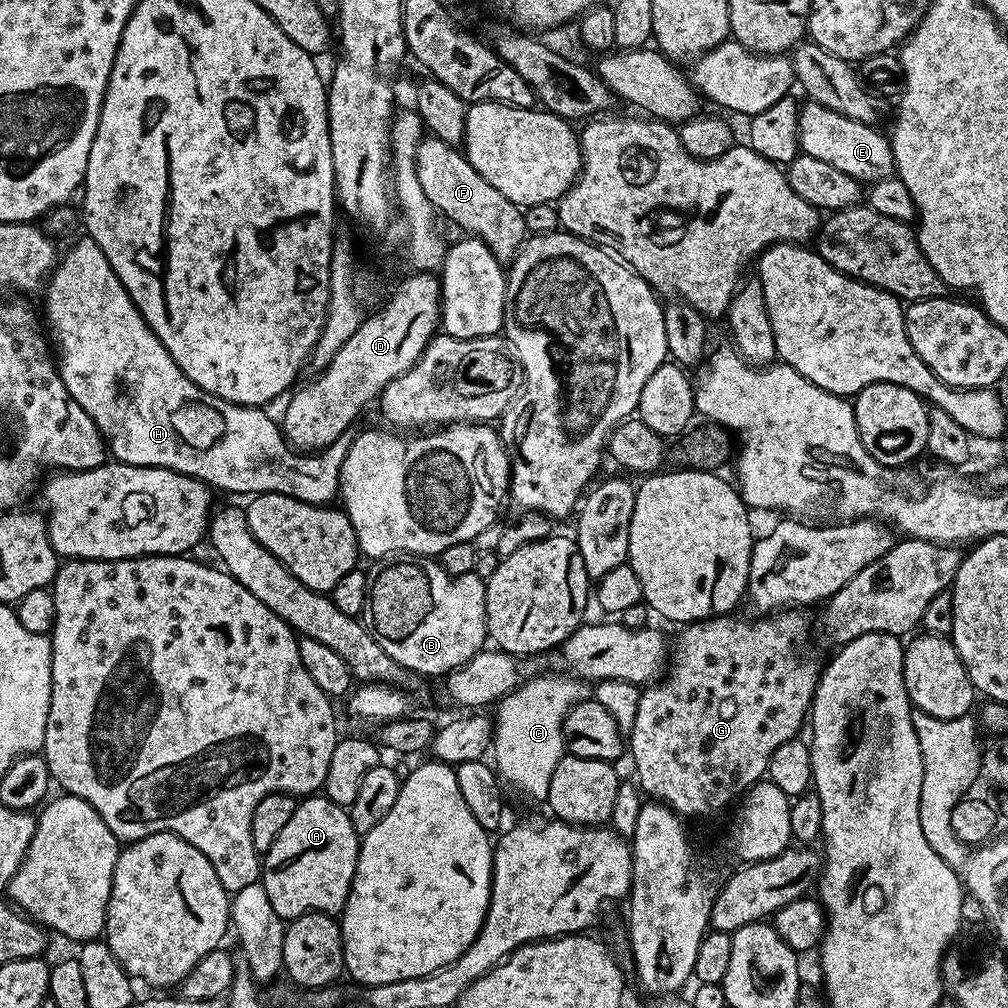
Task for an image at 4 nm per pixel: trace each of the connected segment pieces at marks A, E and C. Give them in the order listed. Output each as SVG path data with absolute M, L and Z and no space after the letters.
M312 794L297 803L290 822L278 830L274 846L262 856L262 883L274 911L285 922L297 920L308 912L336 914L348 901L348 891L356 873L356 859L360 857L361 837L354 830L348 809L338 806L323 794Z
M815 102L801 103L799 109L798 138L803 155L822 158L822 162L830 162L830 166L842 170L842 174L850 174L850 178L861 182L885 180L895 173L896 163L889 137L872 128L871 123L863 124L854 118L846 118Z
M541 674L528 680L495 705L494 756L498 776L532 800L547 801L554 766L566 754L564 719L575 704L585 699L585 685L567 674Z

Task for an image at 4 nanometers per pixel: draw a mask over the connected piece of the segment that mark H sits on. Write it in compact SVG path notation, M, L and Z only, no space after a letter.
M83 239L65 256L63 253L52 269L43 289L43 315L51 339L60 343L58 367L62 382L74 402L90 414L111 455L113 452L116 455L113 457L121 464L169 468L184 476L193 476L213 490L221 488L224 492L247 494L277 492L307 504L331 505L340 491L340 467L353 446L357 429L348 428L327 448L311 454L297 454L284 439L281 425L277 421L275 424L263 407L231 404L190 382L134 306L126 286L122 286L118 274L114 274L98 242Z

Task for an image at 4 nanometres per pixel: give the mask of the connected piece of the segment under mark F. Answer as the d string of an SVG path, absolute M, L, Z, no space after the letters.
M429 135L421 140L416 155L416 173L418 182L422 182L422 194L426 194L426 198L441 217L445 216L446 219L453 220L464 231L461 233L478 238L501 262L511 262L520 253L520 247L524 245L525 239L529 235L524 221L524 209L520 205L510 202L510 198L506 198L506 194L494 190L494 186L490 186L490 182L486 182L486 178L482 178L482 174L478 174L478 170L474 170L474 166L470 166L467 156L457 145L447 144L434 135Z

